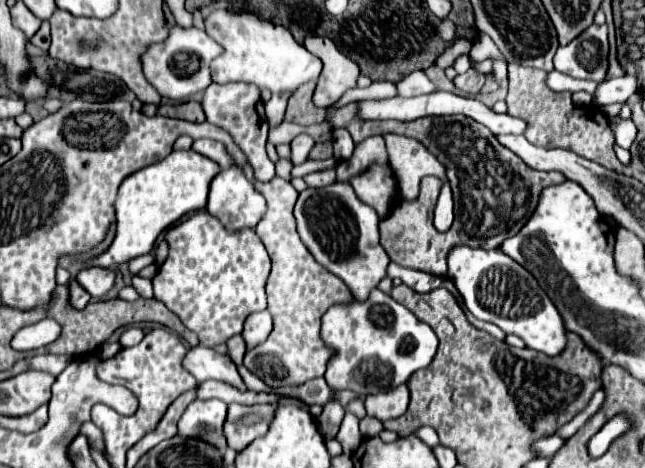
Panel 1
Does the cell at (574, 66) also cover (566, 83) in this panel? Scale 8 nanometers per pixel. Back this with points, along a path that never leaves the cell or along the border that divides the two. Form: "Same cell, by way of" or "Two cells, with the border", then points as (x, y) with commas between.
Two cells, with the border (554, 70), (560, 71), (560, 73), (565, 73), (566, 75), (573, 77), (574, 79), (592, 80), (596, 81), (596, 83), (599, 84)

